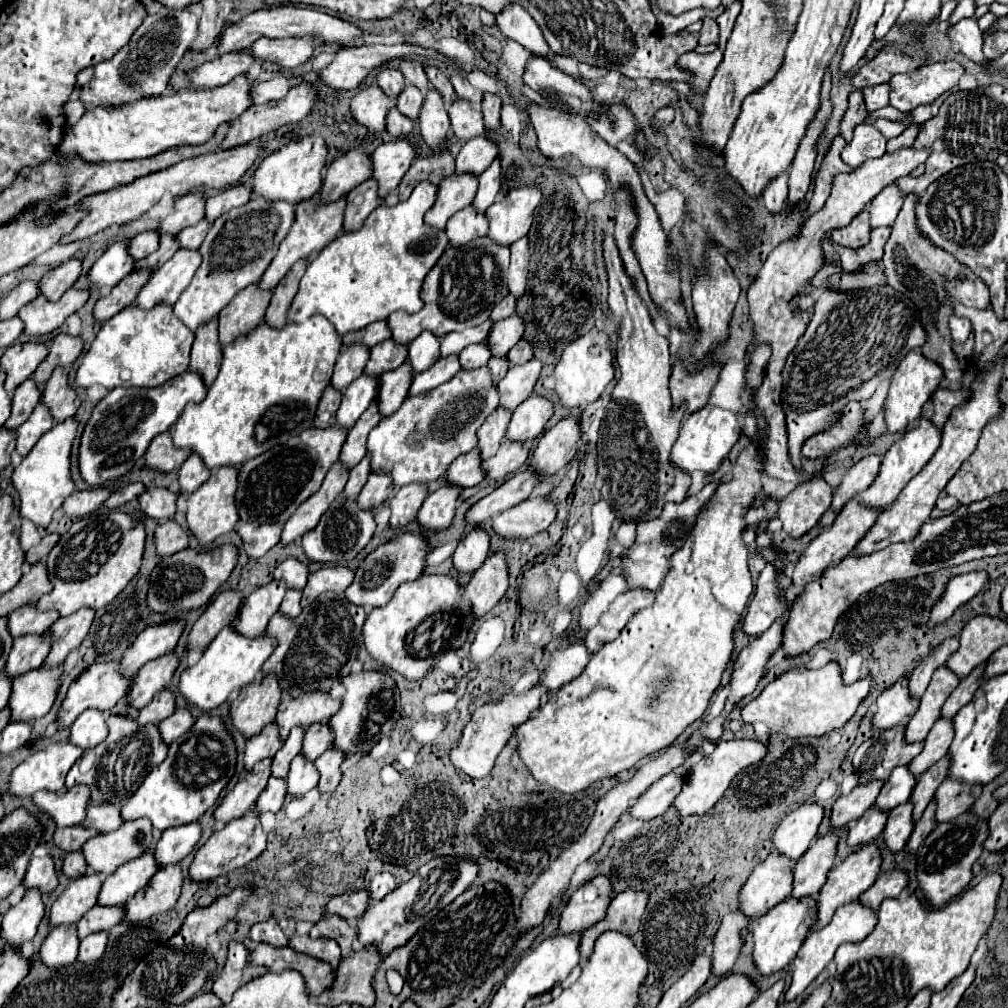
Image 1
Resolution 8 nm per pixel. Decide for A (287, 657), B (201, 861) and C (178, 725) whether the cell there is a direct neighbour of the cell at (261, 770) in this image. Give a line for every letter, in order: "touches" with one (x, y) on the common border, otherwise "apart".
A: apart
B: touches (235, 817)
C: apart

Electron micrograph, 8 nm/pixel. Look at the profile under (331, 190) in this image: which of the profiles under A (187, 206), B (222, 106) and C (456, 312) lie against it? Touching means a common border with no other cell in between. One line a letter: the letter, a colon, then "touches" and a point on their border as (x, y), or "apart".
A: apart
B: apart
C: apart

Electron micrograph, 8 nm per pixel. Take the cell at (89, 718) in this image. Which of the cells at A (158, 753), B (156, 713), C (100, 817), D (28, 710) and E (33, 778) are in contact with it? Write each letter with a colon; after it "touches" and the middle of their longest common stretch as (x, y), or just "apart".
A: touches (104, 737)
B: apart
C: apart
D: apart
E: touches (76, 744)

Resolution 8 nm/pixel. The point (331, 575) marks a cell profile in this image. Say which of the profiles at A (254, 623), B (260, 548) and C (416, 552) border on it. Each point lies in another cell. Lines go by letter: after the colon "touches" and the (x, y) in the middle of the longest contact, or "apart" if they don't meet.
A: apart
B: apart
C: touches (351, 582)

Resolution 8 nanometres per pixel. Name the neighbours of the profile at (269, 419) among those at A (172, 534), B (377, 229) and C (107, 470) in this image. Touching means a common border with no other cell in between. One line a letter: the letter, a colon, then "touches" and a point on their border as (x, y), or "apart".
A: apart
B: touches (323, 317)
C: touches (187, 404)

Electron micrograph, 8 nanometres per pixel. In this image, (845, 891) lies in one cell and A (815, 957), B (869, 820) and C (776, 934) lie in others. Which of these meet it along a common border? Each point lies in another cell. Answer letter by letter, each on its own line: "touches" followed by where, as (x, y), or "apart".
A: touches (834, 913)
B: touches (864, 843)
C: touches (817, 910)

